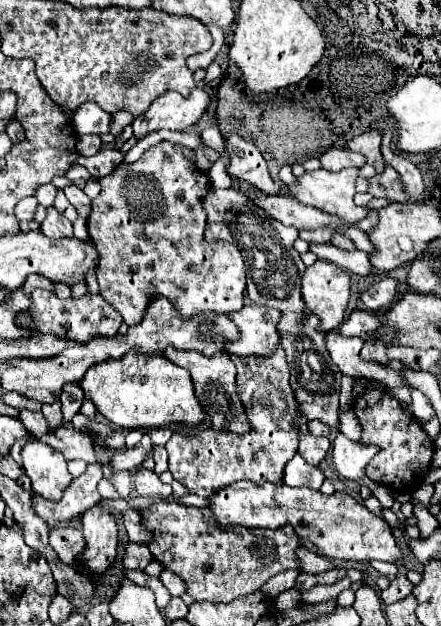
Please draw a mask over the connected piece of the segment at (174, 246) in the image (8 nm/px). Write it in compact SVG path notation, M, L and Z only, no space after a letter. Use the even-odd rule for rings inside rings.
M161 141L159 145L145 151L139 161L131 165L119 165L111 175L103 177L99 183L101 193L93 201L93 209L87 221L89 237L99 249L99 293L121 313L123 321L129 327L139 325L143 313L147 311L147 303L151 303L151 297L155 295L163 295L171 303L175 303L175 309L183 319L191 319L203 311L231 313L243 309L247 275L245 259L241 251L231 243L207 243L203 239L207 217L203 209L203 197L211 183L201 171L197 171L191 165L191 161L183 155L179 145Z

